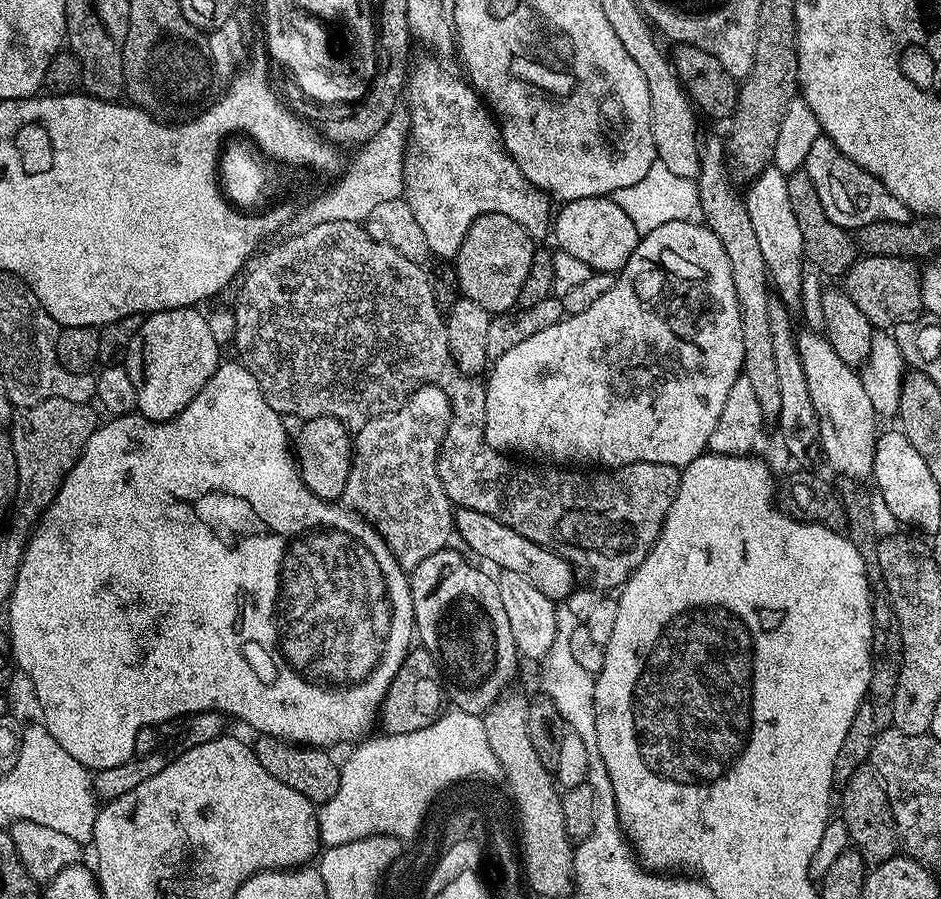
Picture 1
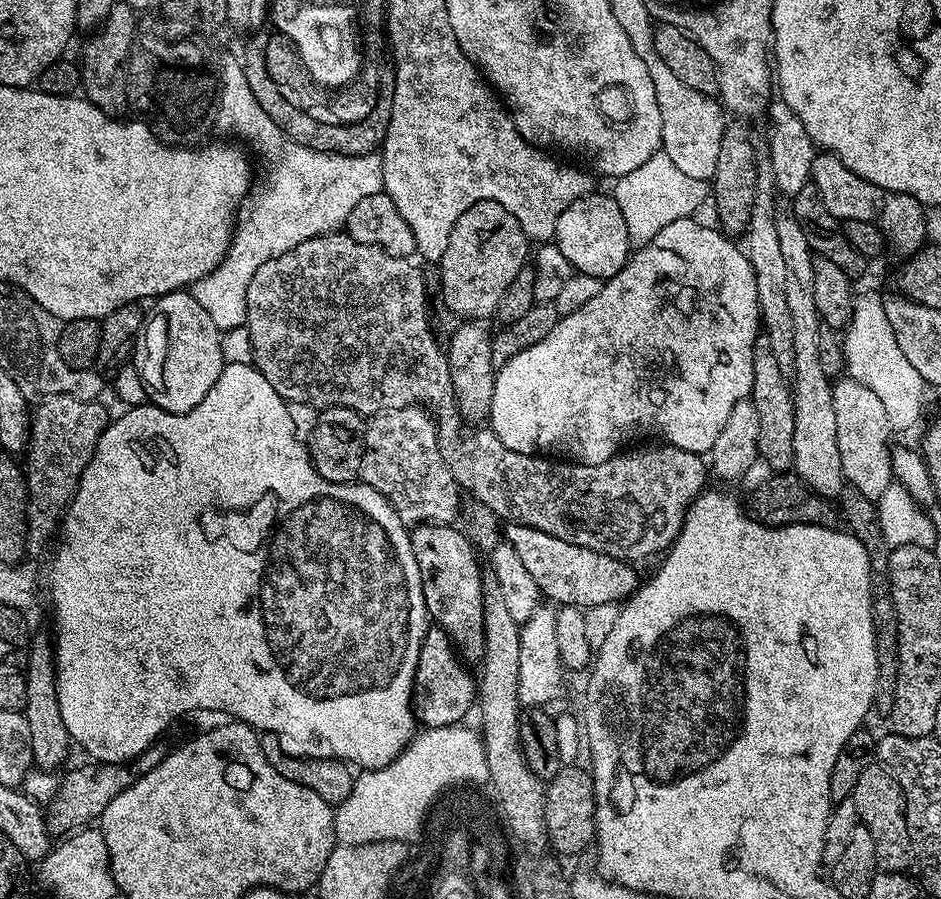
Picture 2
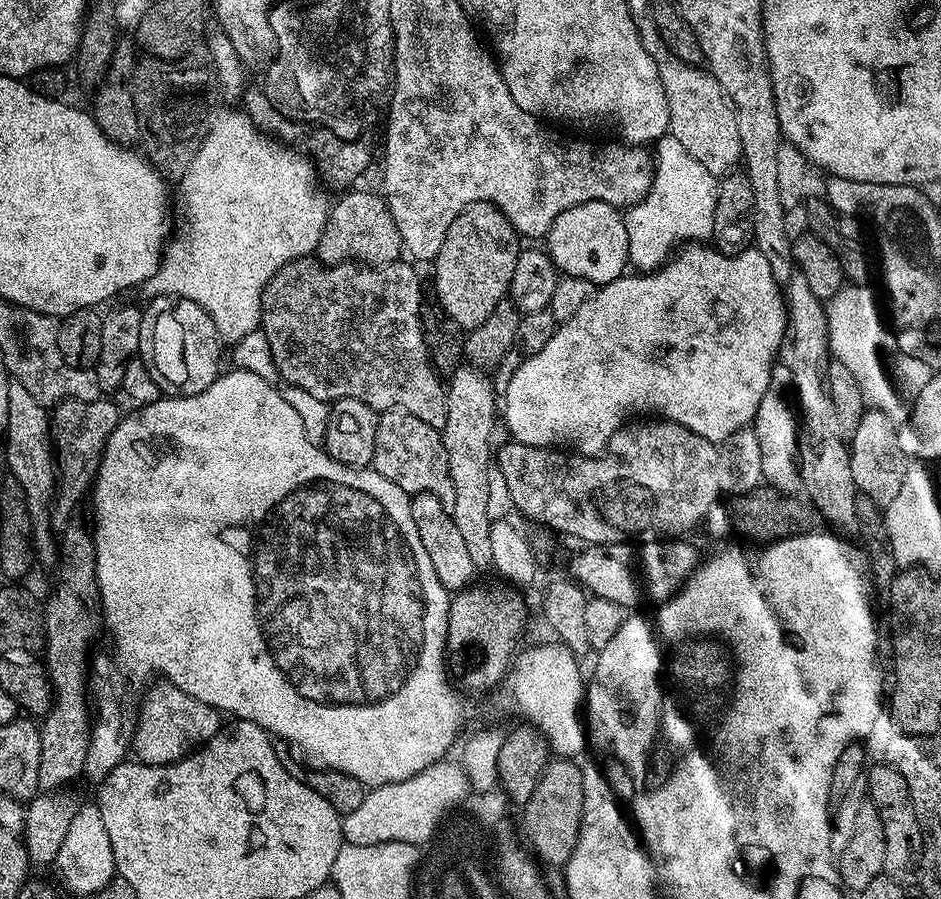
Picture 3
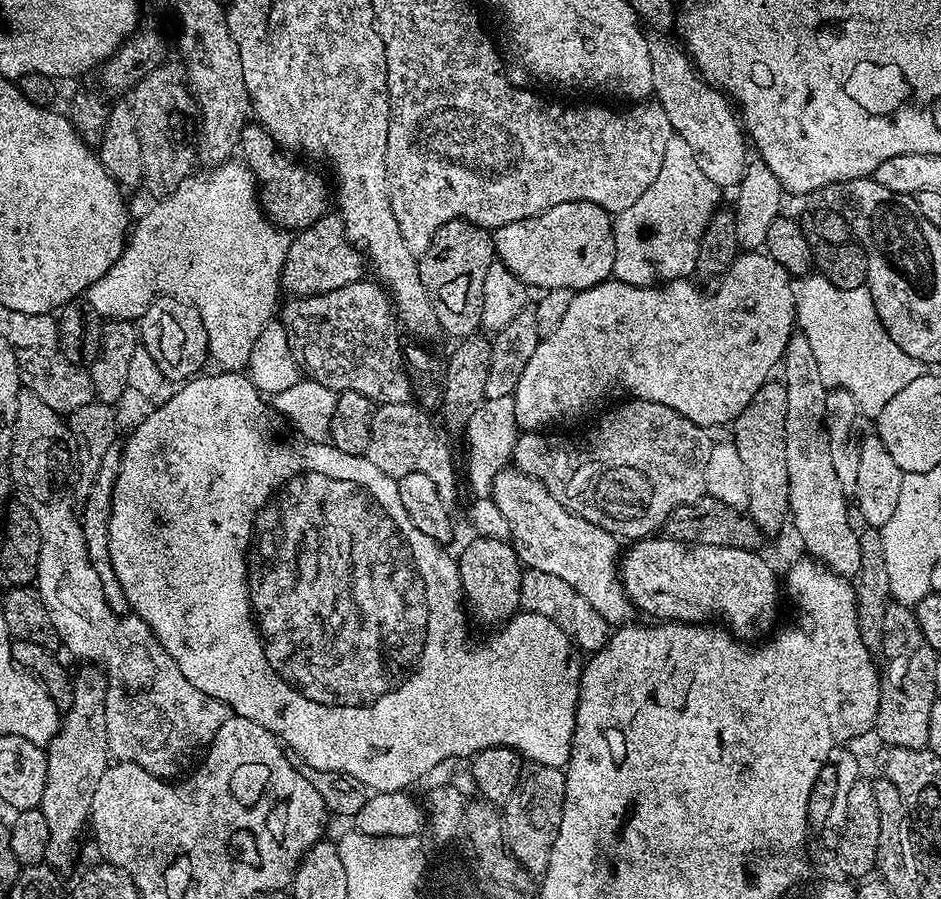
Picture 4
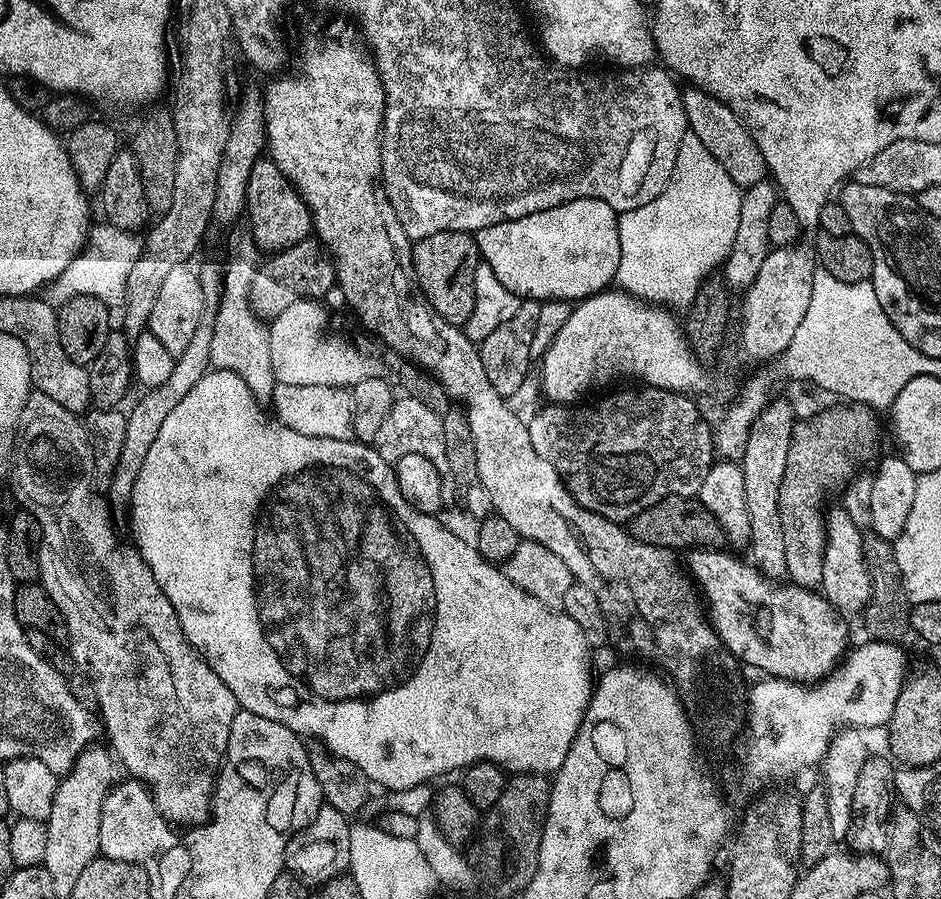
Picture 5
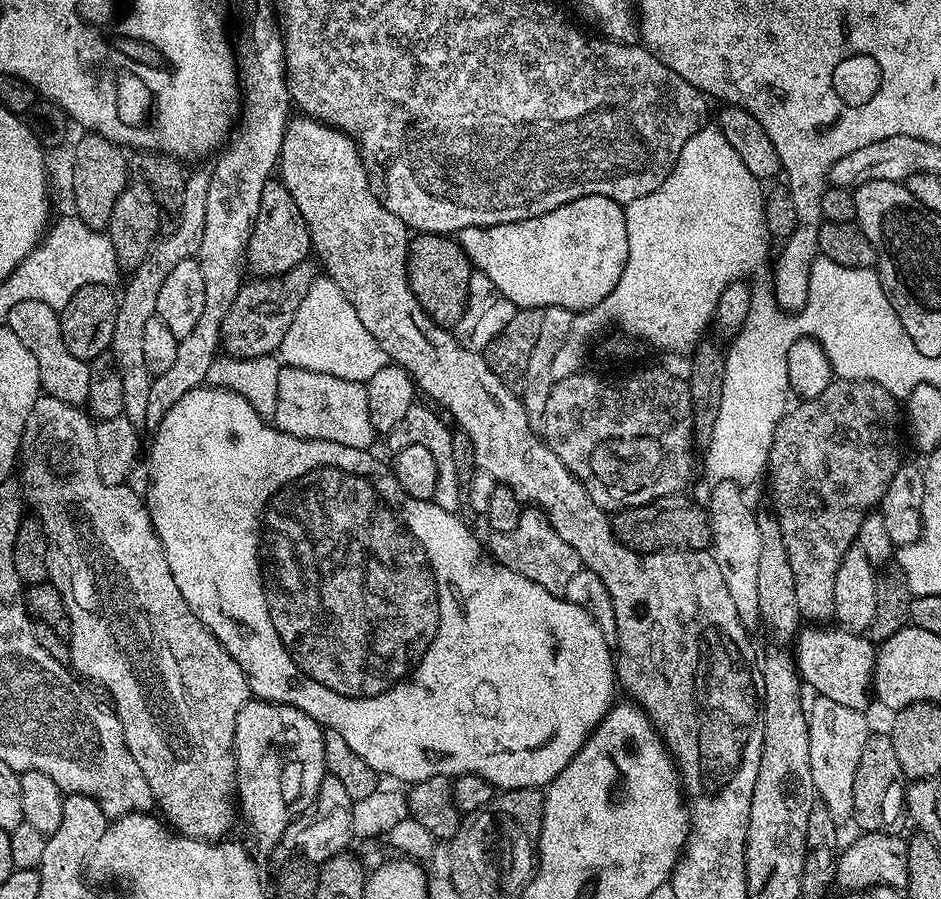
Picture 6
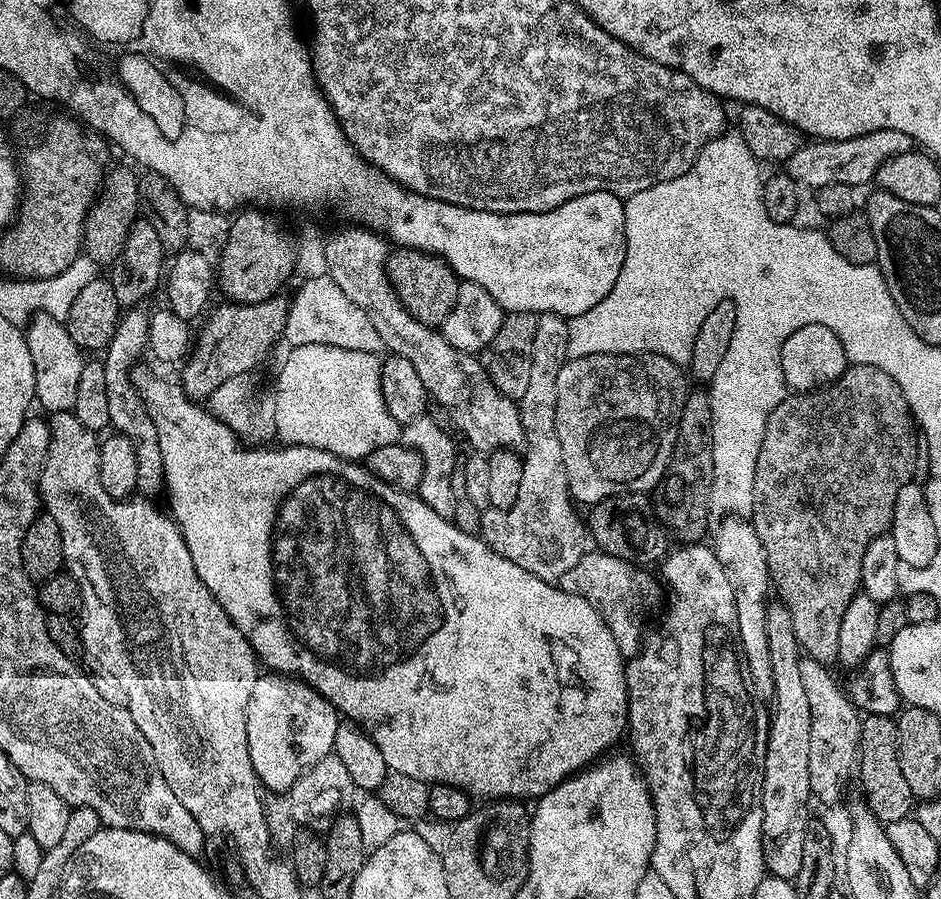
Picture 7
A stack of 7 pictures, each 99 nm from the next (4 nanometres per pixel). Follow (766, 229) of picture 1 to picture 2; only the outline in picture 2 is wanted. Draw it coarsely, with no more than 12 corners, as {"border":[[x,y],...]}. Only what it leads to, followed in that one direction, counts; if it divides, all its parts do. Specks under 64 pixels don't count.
{"border":[[777,219],[793,318],[792,468],[820,496],[846,485],[833,381],[818,360],[812,248]]}

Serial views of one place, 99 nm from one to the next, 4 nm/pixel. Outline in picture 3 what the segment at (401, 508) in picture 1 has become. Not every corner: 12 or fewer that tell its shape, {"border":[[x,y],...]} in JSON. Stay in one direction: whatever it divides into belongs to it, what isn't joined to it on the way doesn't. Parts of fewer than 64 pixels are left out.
{"border":[[384,410],[371,467],[403,492],[454,506],[440,432]]}

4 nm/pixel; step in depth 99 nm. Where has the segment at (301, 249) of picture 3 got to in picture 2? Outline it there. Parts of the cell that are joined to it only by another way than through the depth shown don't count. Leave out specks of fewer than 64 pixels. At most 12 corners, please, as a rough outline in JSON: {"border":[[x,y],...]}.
{"border":[[240,68],[220,124],[268,174],[220,265],[190,286],[214,326],[243,329],[258,266],[343,229],[384,187],[379,151],[289,140]]}

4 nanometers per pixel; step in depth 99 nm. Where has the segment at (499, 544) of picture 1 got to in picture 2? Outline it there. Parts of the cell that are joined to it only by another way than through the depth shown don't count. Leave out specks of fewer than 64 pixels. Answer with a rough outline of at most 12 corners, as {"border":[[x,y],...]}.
{"border":[[509,523],[502,536],[541,597],[619,605],[642,583],[629,561]]}

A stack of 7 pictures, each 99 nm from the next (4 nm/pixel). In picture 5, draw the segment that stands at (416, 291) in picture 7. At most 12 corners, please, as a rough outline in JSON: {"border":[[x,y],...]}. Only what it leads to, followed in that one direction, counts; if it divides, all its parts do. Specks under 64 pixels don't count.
{"border":[[475,235],[415,241],[412,265],[428,305],[462,326],[474,310]]}

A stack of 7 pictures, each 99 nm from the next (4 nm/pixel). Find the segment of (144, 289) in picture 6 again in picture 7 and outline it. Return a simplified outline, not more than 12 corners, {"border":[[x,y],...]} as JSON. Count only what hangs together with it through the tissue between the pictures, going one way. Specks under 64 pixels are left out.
{"border":[[143,307],[127,309],[103,353],[110,425],[128,436],[136,487],[164,487],[158,430],[132,369],[148,343]]}

